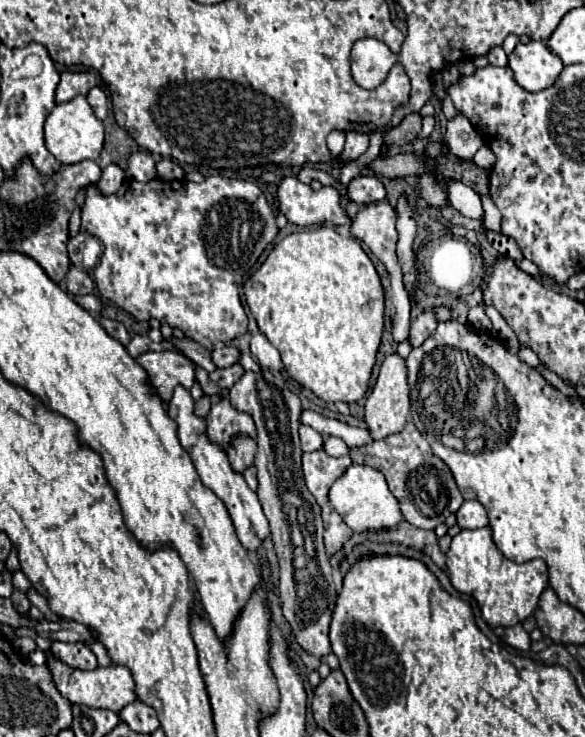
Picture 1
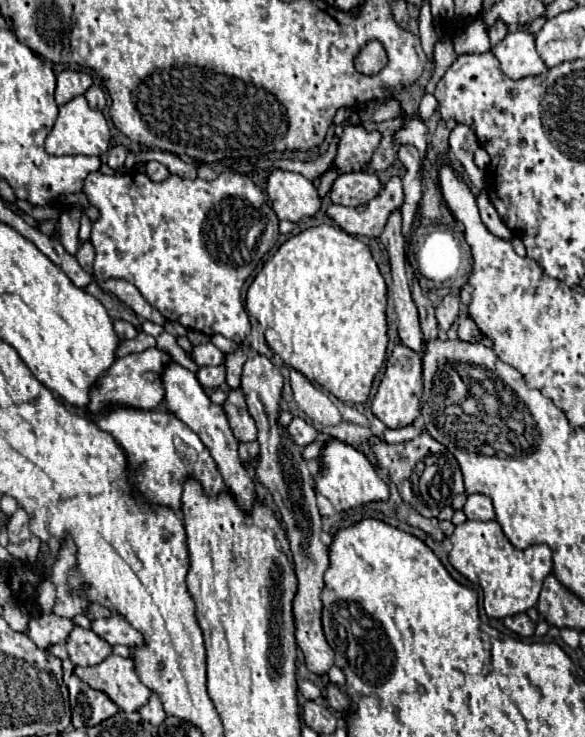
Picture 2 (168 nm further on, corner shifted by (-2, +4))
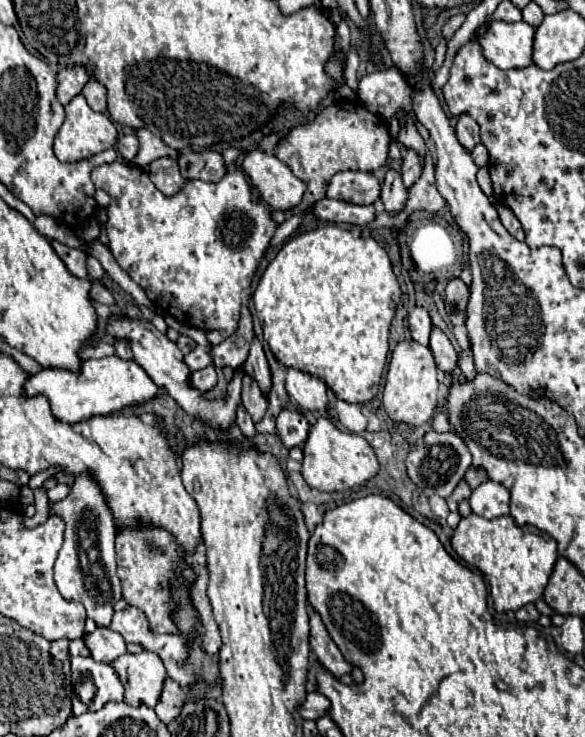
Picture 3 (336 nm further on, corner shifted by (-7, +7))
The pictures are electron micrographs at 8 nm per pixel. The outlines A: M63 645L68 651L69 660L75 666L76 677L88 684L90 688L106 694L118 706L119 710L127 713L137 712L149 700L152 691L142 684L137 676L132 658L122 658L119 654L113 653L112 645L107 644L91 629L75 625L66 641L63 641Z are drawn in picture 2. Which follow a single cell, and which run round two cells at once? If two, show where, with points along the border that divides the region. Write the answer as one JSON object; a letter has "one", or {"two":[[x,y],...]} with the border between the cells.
{"A":{"two":[[112,654],[93,665],[77,665],[75,667]]}}

